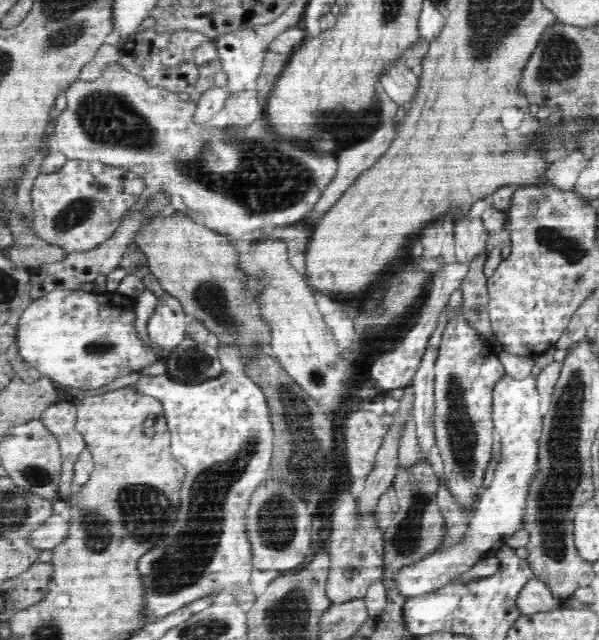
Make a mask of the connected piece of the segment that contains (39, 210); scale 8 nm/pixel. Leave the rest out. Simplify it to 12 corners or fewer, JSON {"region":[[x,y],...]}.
{"region":[[67,159],[39,174],[38,238],[68,254],[115,234],[140,201],[128,168]]}

